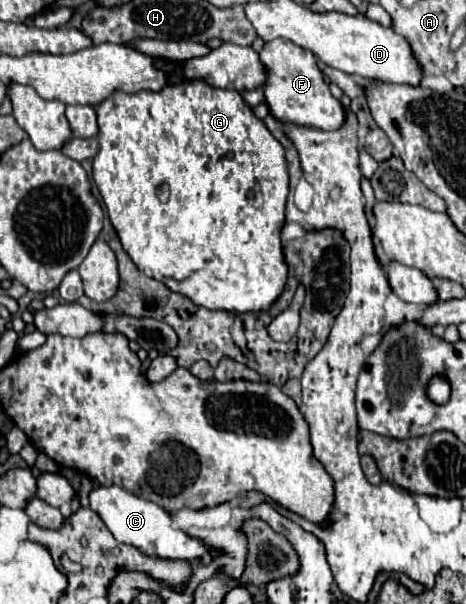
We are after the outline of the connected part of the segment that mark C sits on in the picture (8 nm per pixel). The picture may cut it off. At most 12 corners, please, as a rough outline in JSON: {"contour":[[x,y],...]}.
{"contour":[[119,486],[93,488],[89,508],[119,542],[147,556],[211,554],[169,514]]}

